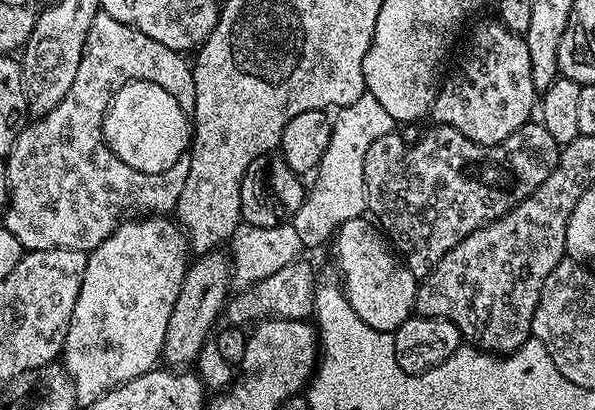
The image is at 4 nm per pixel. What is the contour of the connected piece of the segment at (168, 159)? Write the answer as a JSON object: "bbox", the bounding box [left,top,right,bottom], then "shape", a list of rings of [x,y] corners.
{"bbox":[103,80,191,174],"shape":[[[150,80],[132,81],[129,84],[125,84],[124,87],[116,93],[112,99],[112,103],[109,105],[108,111],[105,113],[103,131],[105,142],[108,143],[109,149],[112,150],[117,158],[123,160],[123,163],[127,163],[128,166],[131,166],[136,170],[146,172],[147,174],[161,174],[163,171],[169,170],[174,166],[174,163],[176,163],[179,158],[186,154],[186,151],[191,145],[191,121],[186,110],[179,107],[178,100],[171,95],[168,88],[161,84],[151,83]]]}

